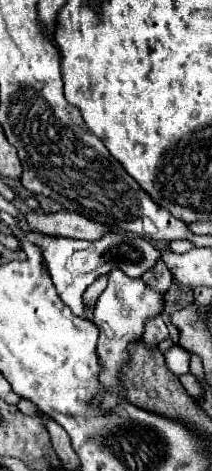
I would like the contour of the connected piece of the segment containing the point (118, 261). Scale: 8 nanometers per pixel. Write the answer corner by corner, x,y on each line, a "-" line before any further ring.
25,233
25,235
31,243
39,245
43,249
45,261
49,265
51,281
53,281
59,297
63,299
63,303
69,305
71,311
83,319
89,319
89,317
85,315
81,295
99,275
107,275
111,269
121,269
129,277
141,277
147,269
151,269
157,263
157,259
161,255
149,241
145,241
139,235
131,235
131,233
111,233
99,241
75,241
75,239
65,239
65,237
43,237
37,233

